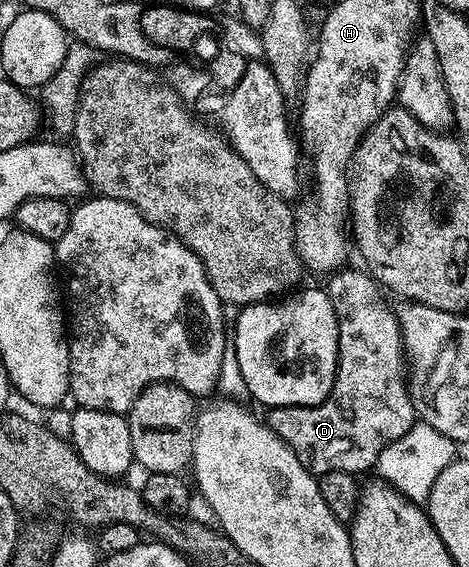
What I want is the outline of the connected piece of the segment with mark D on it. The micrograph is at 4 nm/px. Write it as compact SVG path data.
M337 270L326 284L338 317L338 365L332 386L334 398L330 397L325 403L313 407L274 407L266 415L266 422L272 431L294 449L298 461L302 461L304 468L317 477L331 471L345 471L354 476L359 476L360 471L371 472L382 449L398 441L398 437L405 435L418 419L414 395L406 382L404 336L397 312L394 307L392 311L391 305L384 300L385 292L367 270L348 270Z

